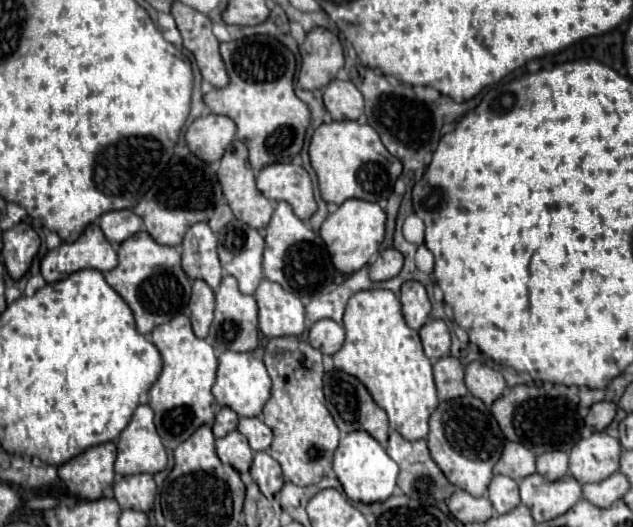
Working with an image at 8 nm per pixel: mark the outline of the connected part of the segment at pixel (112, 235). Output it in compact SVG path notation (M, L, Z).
M130 209L108 211L100 217L100 229L110 243L122 243L142 227L142 219L134 215Z

